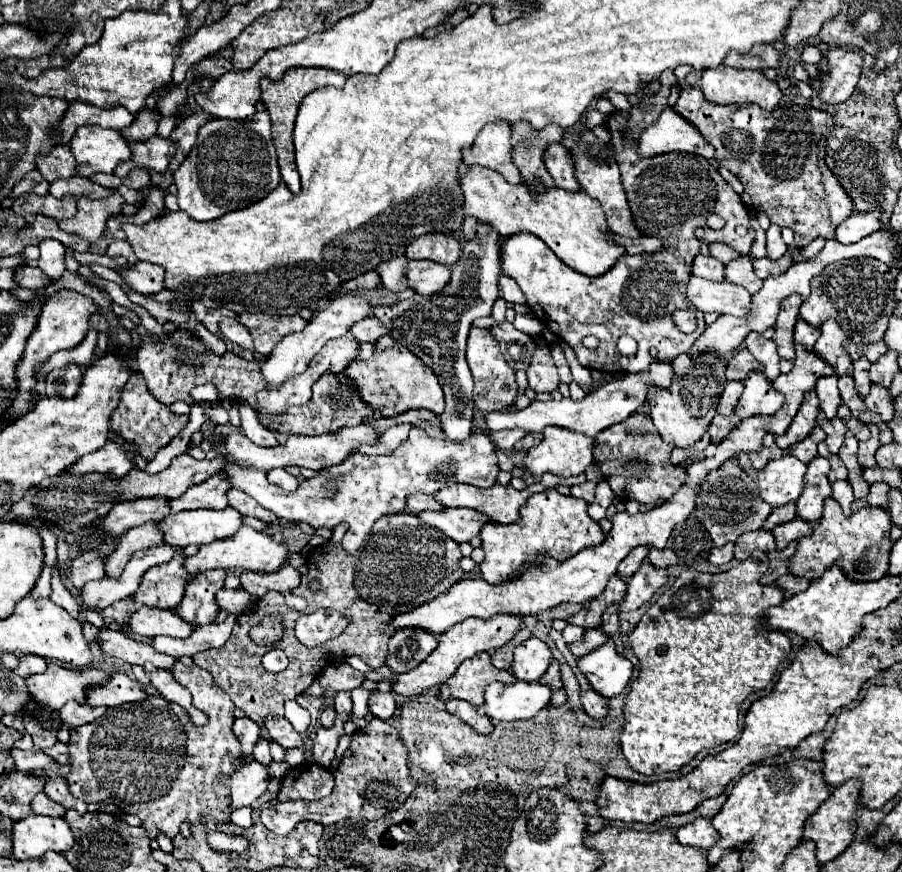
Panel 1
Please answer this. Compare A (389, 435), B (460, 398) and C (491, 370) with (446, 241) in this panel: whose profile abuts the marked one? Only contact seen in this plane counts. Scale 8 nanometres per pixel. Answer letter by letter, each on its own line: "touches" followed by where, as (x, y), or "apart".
A: apart
B: touches (459, 253)
C: apart

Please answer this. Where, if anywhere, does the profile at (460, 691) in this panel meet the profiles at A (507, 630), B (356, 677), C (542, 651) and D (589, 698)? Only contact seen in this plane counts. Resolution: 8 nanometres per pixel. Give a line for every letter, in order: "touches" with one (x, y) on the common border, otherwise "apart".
A: touches (462, 662)
B: apart
C: touches (512, 675)
D: apart

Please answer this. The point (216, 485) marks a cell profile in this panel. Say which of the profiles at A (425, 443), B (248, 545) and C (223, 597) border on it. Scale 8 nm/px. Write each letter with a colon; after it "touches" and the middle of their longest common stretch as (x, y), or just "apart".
A: touches (228, 478)
B: apart
C: apart

